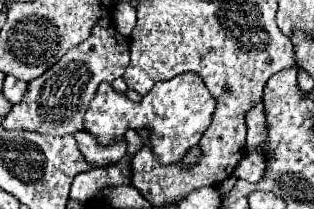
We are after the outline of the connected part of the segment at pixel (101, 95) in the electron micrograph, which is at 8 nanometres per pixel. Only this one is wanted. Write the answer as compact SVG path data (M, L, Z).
M193 72L177 74L171 80L157 82L157 86L153 86L153 90L147 96L143 96L141 104L131 102L125 94L117 94L111 88L111 84L101 82L85 114L85 130L95 134L95 138L101 144L109 144L113 140L121 140L127 128L139 130L147 126L153 132L151 142L157 160L161 164L171 164L177 162L177 158L181 158L189 148L193 148L201 140L205 128L209 126L213 110L215 110L215 100L209 96L203 78Z

